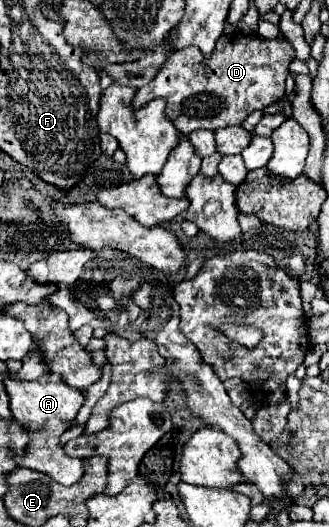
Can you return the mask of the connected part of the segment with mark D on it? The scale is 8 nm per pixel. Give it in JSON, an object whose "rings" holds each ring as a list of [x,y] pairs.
{"rings":[[[234,31],[216,41],[214,53],[204,59],[194,47],[172,51],[166,65],[144,87],[138,89],[134,105],[142,107],[154,97],[164,97],[170,109],[178,115],[172,117],[180,133],[188,135],[194,129],[216,131],[230,125],[240,125],[252,111],[278,103],[286,95],[288,65],[296,57],[294,47],[284,33],[276,39],[264,39],[256,33],[246,35]]]}

